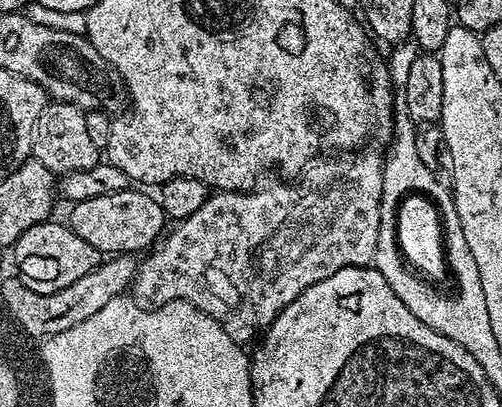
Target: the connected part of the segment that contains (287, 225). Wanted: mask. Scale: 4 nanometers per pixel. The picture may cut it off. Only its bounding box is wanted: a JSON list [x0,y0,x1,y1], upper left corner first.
[131,152,385,344]

